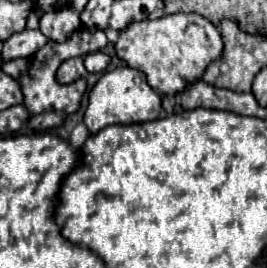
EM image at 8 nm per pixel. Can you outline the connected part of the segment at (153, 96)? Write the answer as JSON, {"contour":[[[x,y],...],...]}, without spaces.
{"contour":[[[120,66],[110,72],[104,72],[102,78],[96,82],[96,86],[90,90],[84,122],[90,134],[96,134],[98,130],[112,124],[140,124],[156,120],[160,116],[160,110],[162,100],[146,82],[146,74],[128,66]]]}

